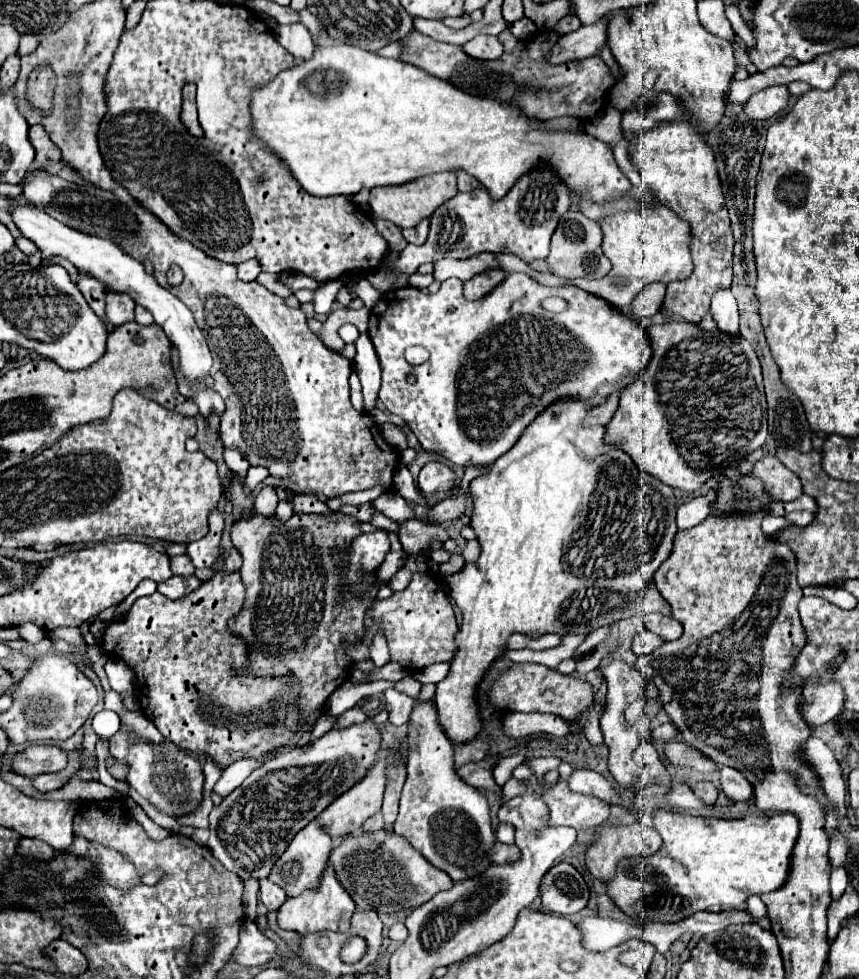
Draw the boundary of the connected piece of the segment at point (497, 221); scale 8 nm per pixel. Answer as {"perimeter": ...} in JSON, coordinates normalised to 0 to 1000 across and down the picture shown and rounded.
{"perimeter":[[[623,173],[609,179],[581,205],[572,205],[565,193],[534,197],[502,220],[502,236],[495,250],[474,250],[458,273],[444,269],[441,277],[432,277],[432,281],[427,281],[427,287],[441,297],[453,297],[458,295],[462,281],[481,281],[490,269],[506,269],[516,263],[546,265],[558,258],[595,258],[611,269],[634,265],[639,260],[639,246],[651,222],[662,211],[665,197],[660,189],[639,173]]]}

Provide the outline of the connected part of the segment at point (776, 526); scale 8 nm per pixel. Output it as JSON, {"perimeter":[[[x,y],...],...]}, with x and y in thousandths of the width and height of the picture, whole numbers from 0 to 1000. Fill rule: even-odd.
{"perimeter":[[[893,526],[893,528],[888,530],[888,542],[891,542],[891,544],[895,544],[895,546],[902,546],[902,544],[907,544],[907,542],[912,542],[912,540],[921,538],[921,536],[923,536],[923,534],[921,534],[921,532],[916,532],[914,528]]]}

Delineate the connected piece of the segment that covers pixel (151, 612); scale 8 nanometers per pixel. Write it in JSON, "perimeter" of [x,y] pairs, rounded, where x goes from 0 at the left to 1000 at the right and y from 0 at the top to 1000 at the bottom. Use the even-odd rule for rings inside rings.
{"perimeter":[[[253,583],[243,593],[234,596],[232,602],[211,612],[201,614],[185,606],[159,612],[146,634],[132,634],[120,651],[120,663],[129,671],[143,673],[157,685],[164,724],[190,753],[215,767],[250,777],[257,785],[278,775],[304,775],[327,765],[339,759],[355,741],[364,745],[371,730],[376,730],[376,724],[371,724],[355,734],[348,732],[348,710],[336,689],[329,689],[329,694],[274,689],[274,679],[283,681],[283,677],[288,677],[288,661],[283,661],[283,653],[267,642],[267,632],[278,626],[283,612],[285,604],[278,583]]]}

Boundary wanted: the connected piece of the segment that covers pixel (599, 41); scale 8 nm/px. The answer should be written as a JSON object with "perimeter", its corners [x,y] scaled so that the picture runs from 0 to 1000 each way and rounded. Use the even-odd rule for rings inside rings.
{"perimeter":[[[704,19],[695,21],[693,26],[676,26],[672,32],[651,38],[648,44],[641,48],[641,56],[637,56],[637,64],[681,60],[695,56],[702,46],[707,46]]]}

